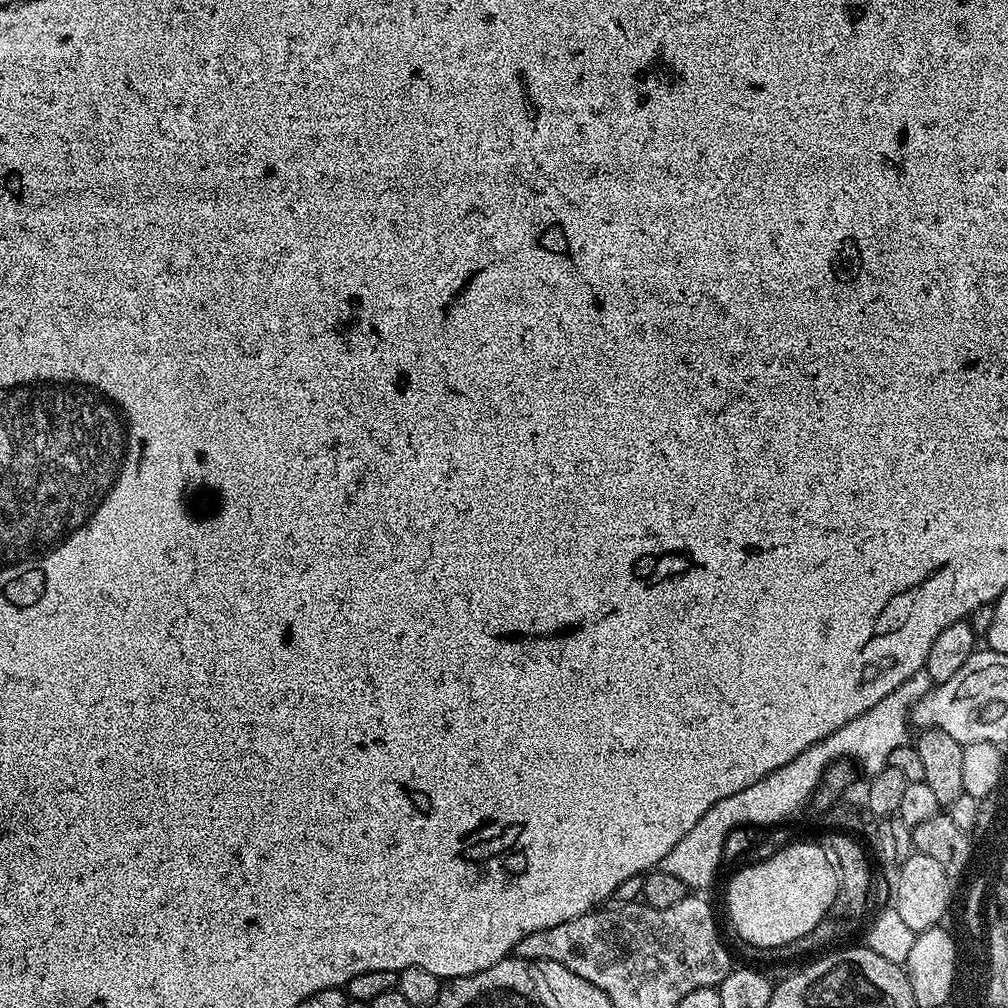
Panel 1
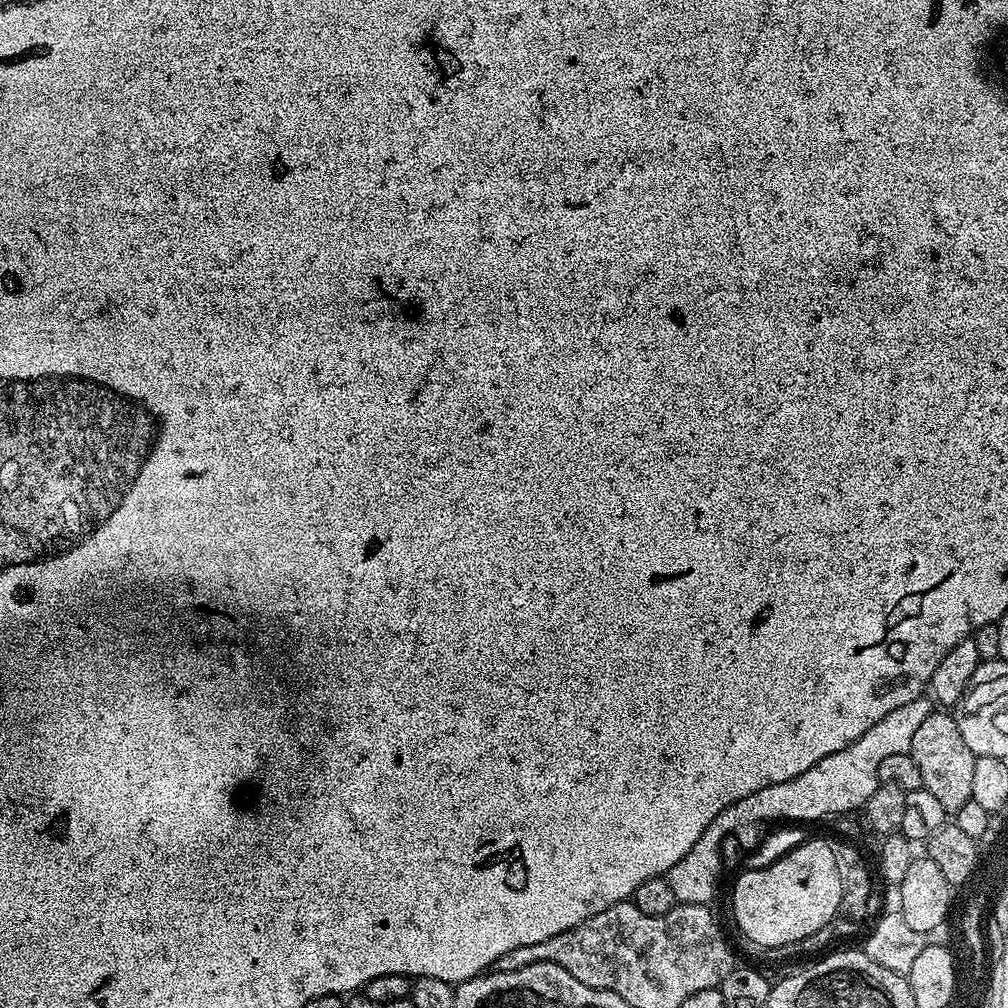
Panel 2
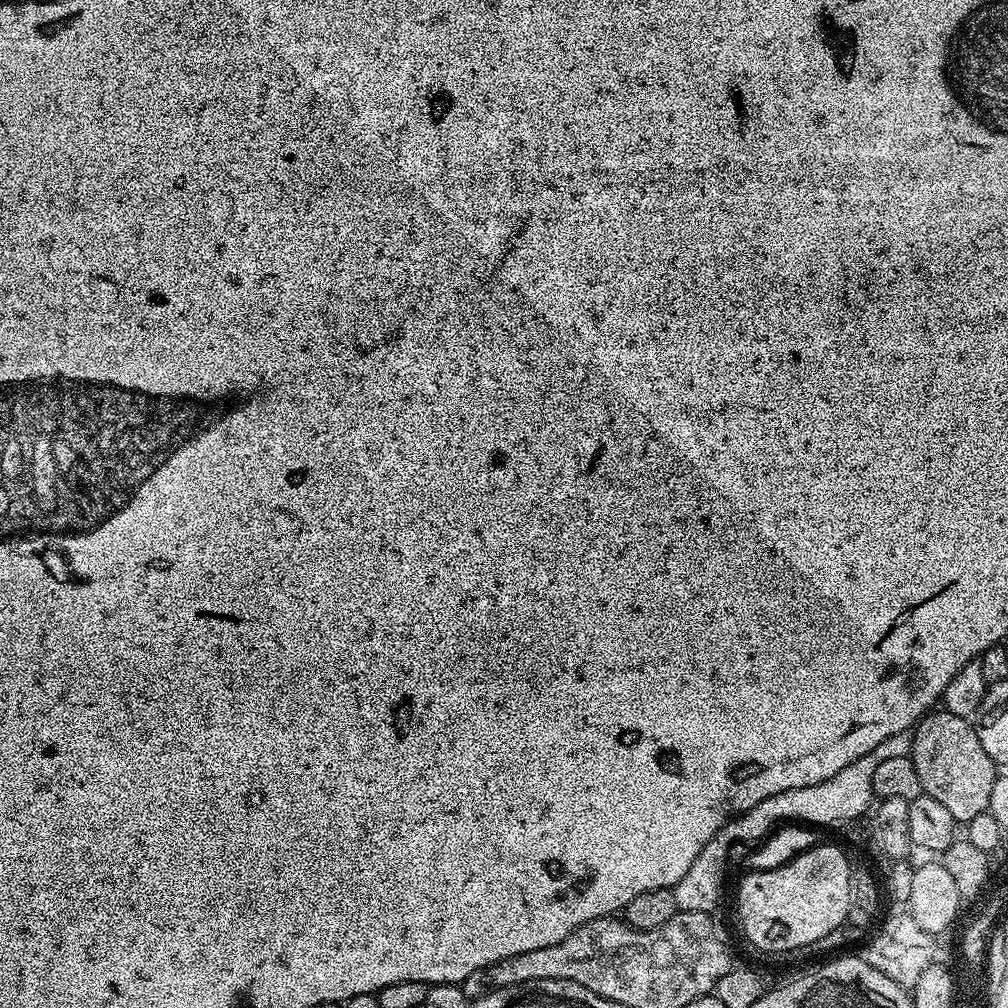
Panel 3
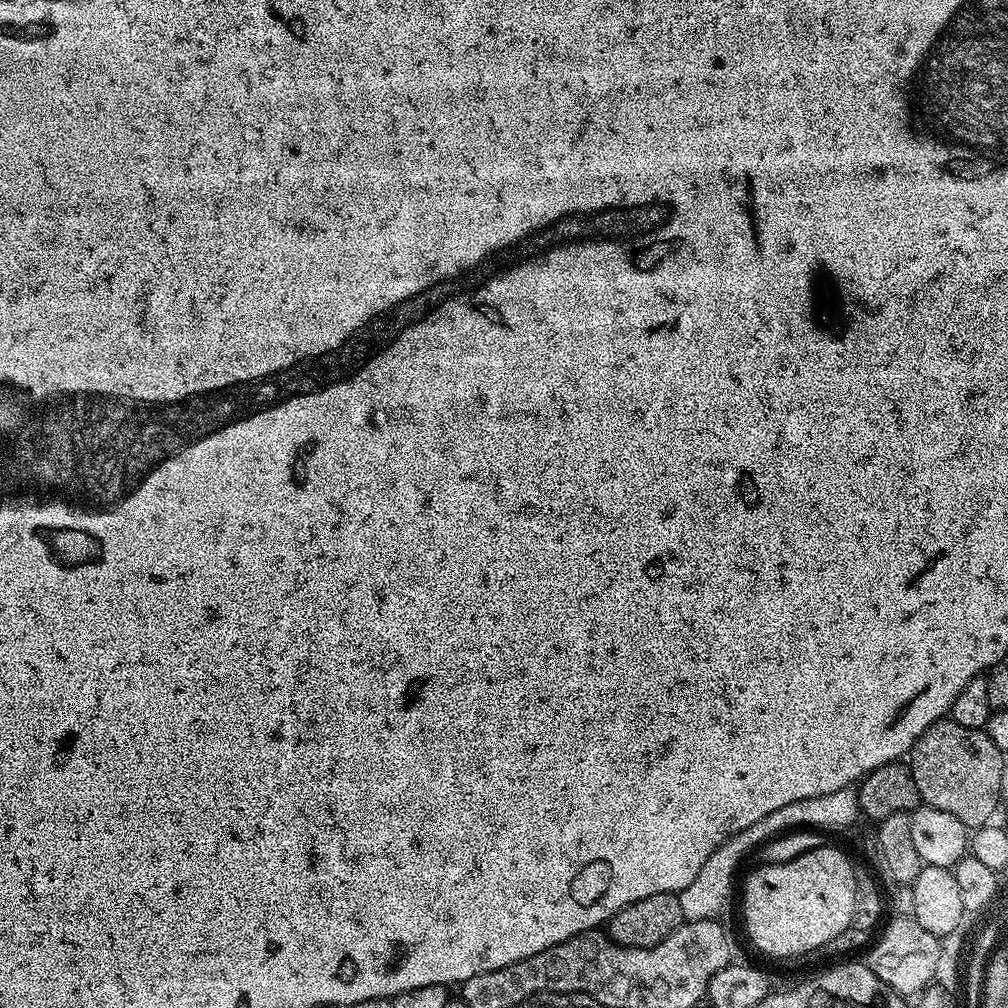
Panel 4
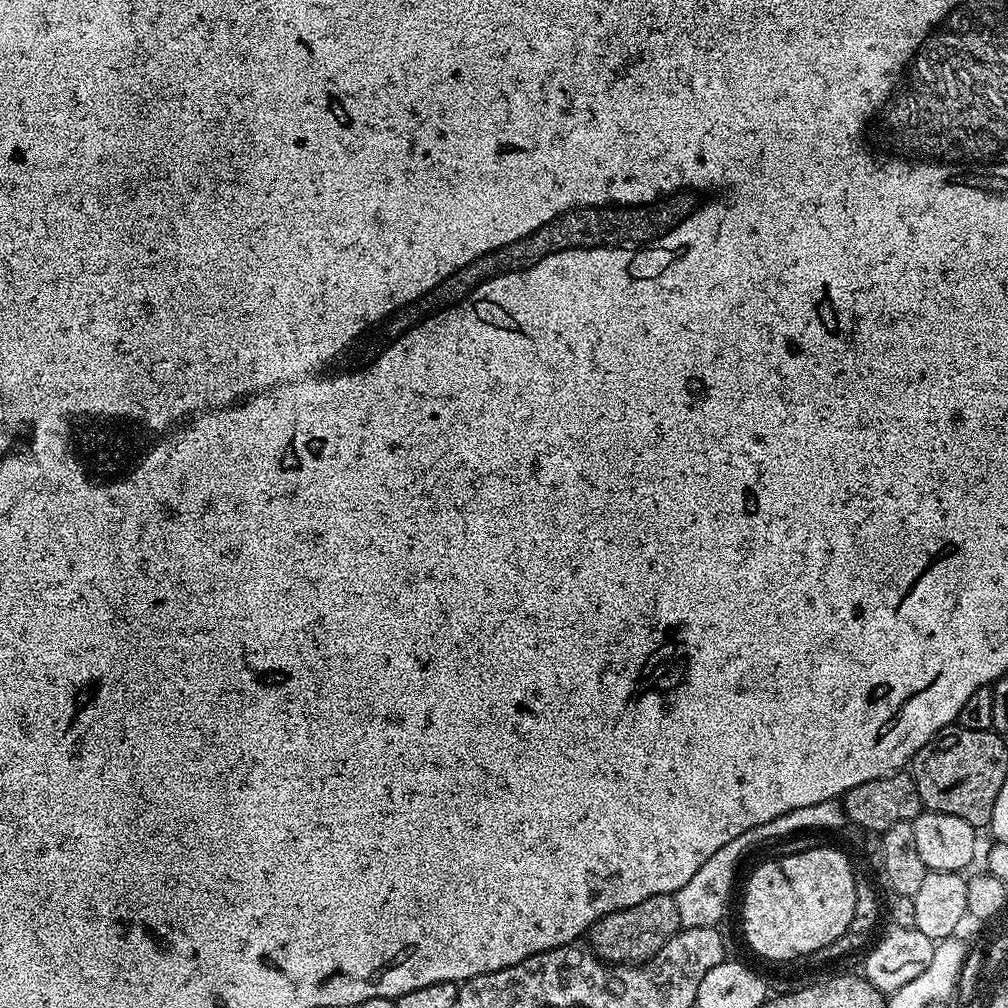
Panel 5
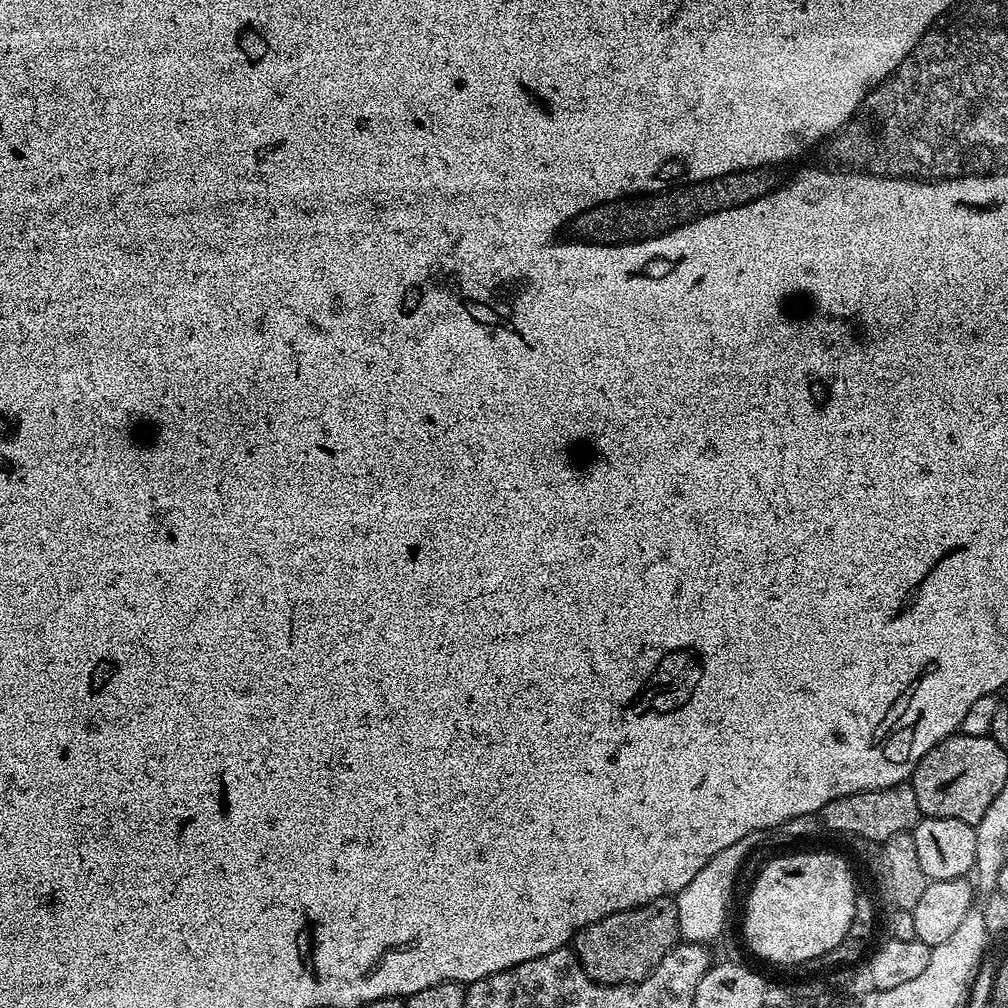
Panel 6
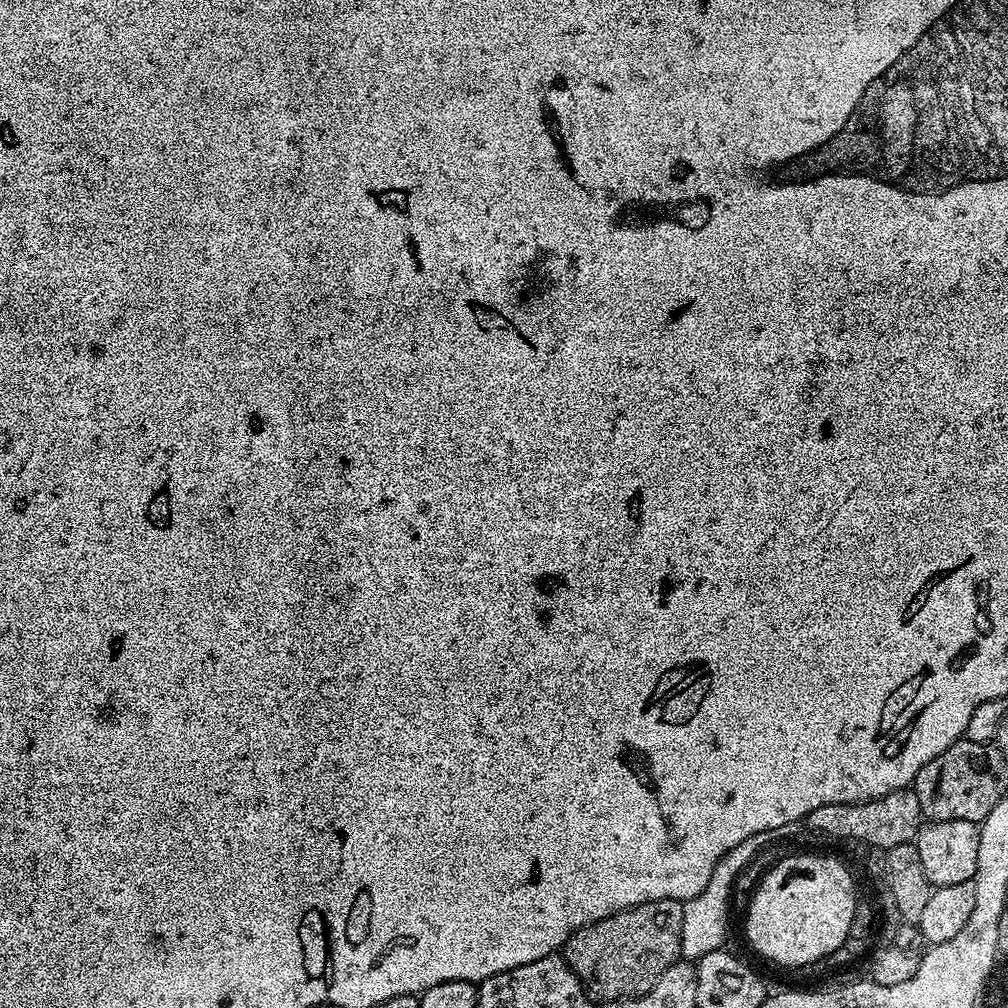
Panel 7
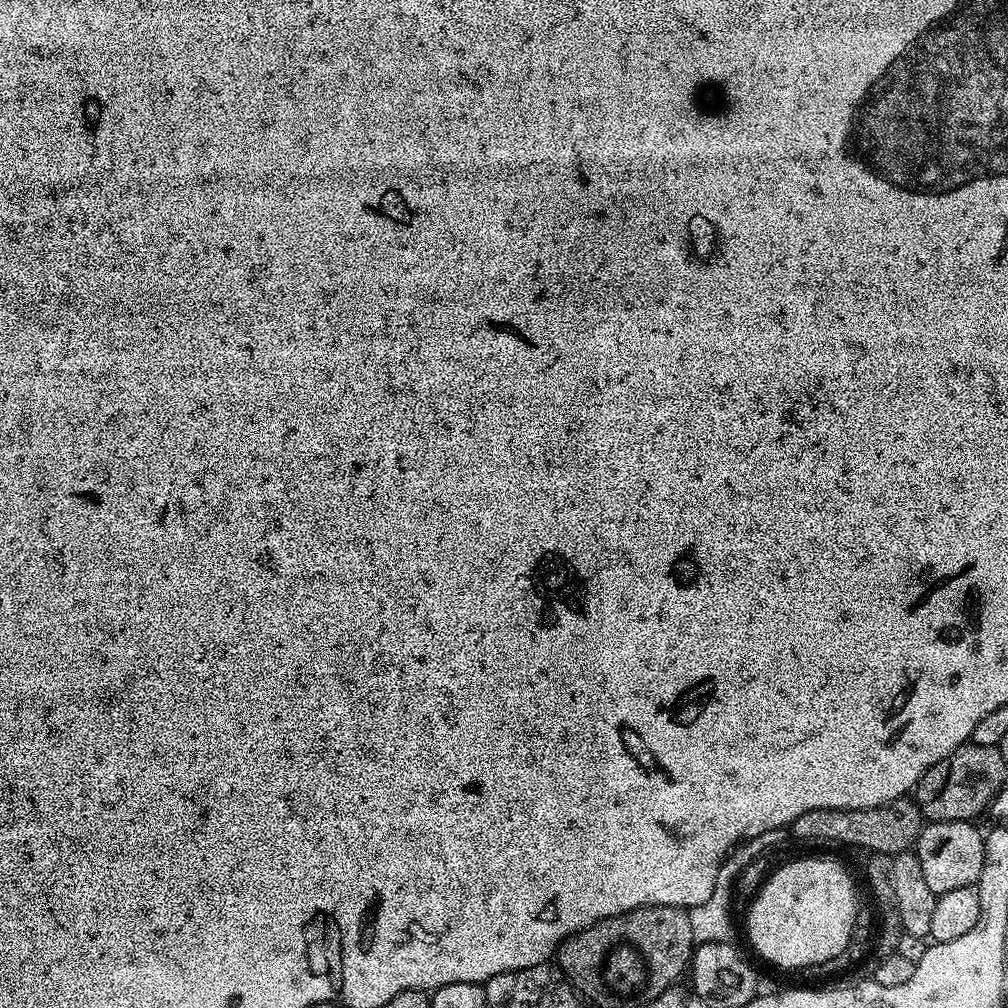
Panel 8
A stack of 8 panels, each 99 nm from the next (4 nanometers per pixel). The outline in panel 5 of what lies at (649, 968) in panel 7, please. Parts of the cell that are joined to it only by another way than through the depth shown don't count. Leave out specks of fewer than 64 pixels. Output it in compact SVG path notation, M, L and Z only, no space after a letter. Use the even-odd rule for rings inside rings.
M675 895L651 896L642 902L638 902L638 906L626 906L622 910L606 914L601 920L593 922L592 927L586 933L586 940L592 951L601 960L611 965L644 964L650 958L654 958L654 954L658 954L658 950L662 950L662 946L666 946L666 942L670 942L670 938L680 929Z

